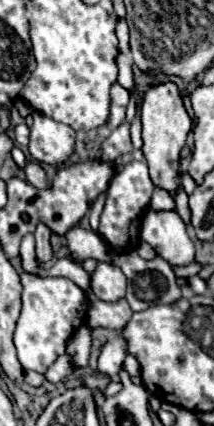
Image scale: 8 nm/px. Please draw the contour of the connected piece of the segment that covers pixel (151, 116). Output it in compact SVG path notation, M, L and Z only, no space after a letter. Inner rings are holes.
M173 81L161 85L149 85L143 93L141 103L141 123L143 123L143 155L149 165L149 175L157 187L173 193L179 187L179 153L185 147L187 135L191 131L191 117L185 111L181 91Z

